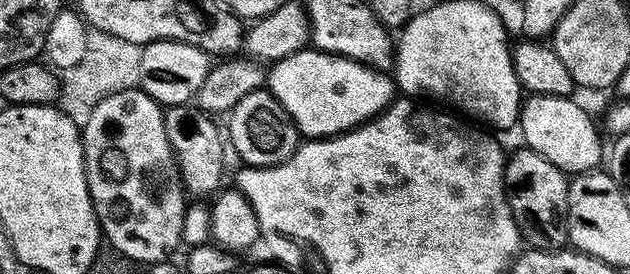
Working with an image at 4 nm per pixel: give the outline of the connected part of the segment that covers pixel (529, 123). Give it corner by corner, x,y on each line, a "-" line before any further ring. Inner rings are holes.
542,94
526,97
521,103
519,131
525,137
524,145
528,149
539,152
539,156
551,160
551,164
555,164
560,170
576,176
596,171
600,162
602,165
603,154
601,158
601,134
597,131
592,116
573,101
572,97

